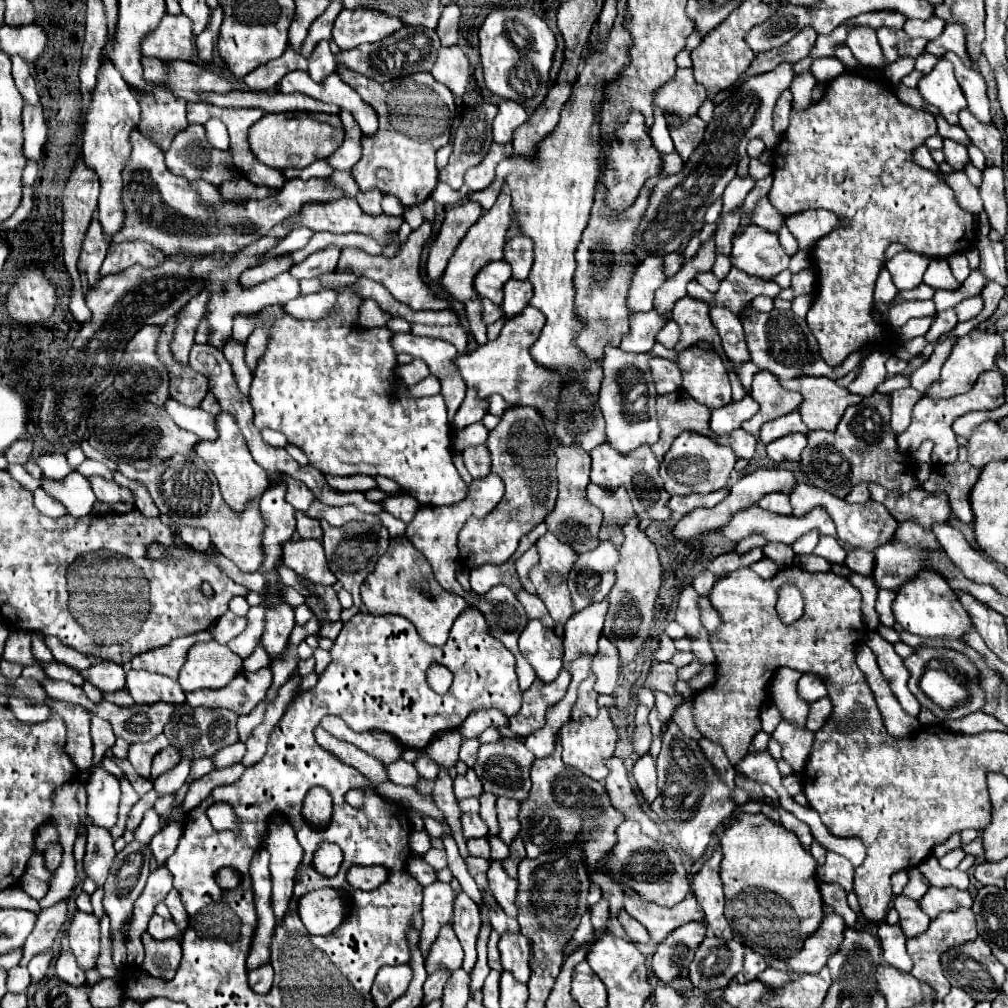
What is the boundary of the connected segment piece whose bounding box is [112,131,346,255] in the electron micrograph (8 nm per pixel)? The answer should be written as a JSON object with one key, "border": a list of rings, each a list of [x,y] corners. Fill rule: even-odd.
{"border":[[[134,131],[130,135],[130,159],[122,171],[122,205],[124,205],[124,223],[120,231],[112,235],[112,243],[142,239],[162,249],[166,255],[178,251],[194,255],[210,255],[216,249],[224,255],[234,255],[242,251],[252,241],[264,237],[276,223],[284,221],[288,215],[298,213],[308,203],[330,203],[346,197],[346,193],[334,185],[332,177],[314,177],[308,181],[292,179],[284,185],[280,195],[266,199],[248,199],[242,203],[224,201],[218,187],[198,179],[186,181],[168,171],[164,165],[164,153],[148,137]],[[208,207],[214,207],[216,217],[208,219]]]}

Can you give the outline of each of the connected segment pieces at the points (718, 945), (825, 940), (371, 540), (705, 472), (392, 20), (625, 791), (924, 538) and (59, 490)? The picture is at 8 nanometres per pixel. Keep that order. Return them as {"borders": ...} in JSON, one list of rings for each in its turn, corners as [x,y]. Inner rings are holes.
{"borders":[[[[708,935],[688,967],[688,979],[704,993],[724,989],[740,973],[742,961],[744,945],[740,941],[722,941]]],[[[836,913],[826,915],[822,919],[822,925],[818,927],[818,933],[808,937],[802,951],[786,961],[788,969],[796,973],[820,973],[828,957],[840,949],[844,941],[844,931],[846,923],[842,921],[842,917],[838,917]]],[[[322,521],[322,529],[324,529],[322,545],[326,549],[328,567],[336,575],[336,579],[344,585],[344,589],[350,591],[354,605],[360,607],[362,605],[360,585],[374,571],[376,561],[386,553],[388,543],[390,543],[390,535],[388,535],[386,527],[370,527],[366,523],[350,523],[344,527],[332,527],[332,525],[326,525],[326,521]]],[[[682,433],[674,439],[674,445],[664,455],[660,463],[660,477],[664,479],[664,487],[670,495],[690,495],[690,493],[712,493],[726,487],[728,477],[734,469],[736,455],[730,447],[722,447],[710,437],[702,437],[698,433]]],[[[356,7],[342,9],[336,17],[332,39],[340,49],[354,49],[362,43],[376,43],[404,27],[400,17],[380,13],[376,9]]],[[[610,757],[606,761],[606,767],[610,769],[608,777],[604,779],[604,787],[606,787],[606,793],[610,797],[610,803],[626,817],[626,819],[632,819],[632,821],[638,821],[640,827],[642,827],[642,833],[652,837],[652,839],[658,839],[660,837],[660,831],[656,827],[656,823],[642,811],[632,787],[630,787],[630,781],[628,781],[628,775],[626,775],[626,767],[622,763],[622,759],[618,757]]],[[[900,523],[896,531],[896,543],[894,545],[882,545],[874,551],[876,569],[874,569],[874,581],[882,589],[898,589],[904,583],[908,583],[912,577],[918,577],[922,571],[932,571],[932,563],[928,559],[928,551],[940,549],[940,543],[932,531],[924,531],[918,523]]],[[[70,473],[62,481],[46,479],[44,481],[44,491],[48,491],[52,497],[62,501],[72,517],[84,517],[92,513],[92,505],[96,501],[94,491],[90,487],[90,481],[86,481],[84,475]]]]}

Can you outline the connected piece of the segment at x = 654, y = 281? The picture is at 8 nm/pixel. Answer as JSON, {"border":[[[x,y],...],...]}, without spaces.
{"border":[[[646,257],[636,267],[636,273],[632,277],[626,305],[630,313],[638,311],[650,311],[652,309],[652,299],[654,291],[666,281],[666,275],[662,271],[662,259],[660,257]]]}

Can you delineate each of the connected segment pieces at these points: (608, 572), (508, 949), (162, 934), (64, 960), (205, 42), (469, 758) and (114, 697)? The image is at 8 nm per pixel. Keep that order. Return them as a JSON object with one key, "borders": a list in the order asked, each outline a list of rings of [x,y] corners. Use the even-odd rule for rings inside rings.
{"borders":[[[[602,541],[594,551],[578,557],[568,577],[574,611],[582,611],[584,607],[608,597],[616,581],[614,565],[618,563],[618,559],[620,553],[610,541]]],[[[504,933],[500,943],[502,969],[510,971],[520,983],[528,983],[530,979],[530,941],[524,935]]],[[[154,915],[154,917],[150,919],[148,933],[150,933],[156,941],[162,941],[162,939],[176,937],[176,935],[178,935],[178,927],[176,927],[174,921],[168,921],[168,919],[162,919],[160,915]]],[[[62,951],[62,955],[60,955],[58,961],[56,961],[56,975],[58,975],[62,981],[66,981],[66,983],[70,983],[70,985],[74,985],[74,987],[80,987],[80,985],[86,983],[86,975],[84,975],[84,971],[76,965],[72,951]]],[[[218,5],[212,11],[212,19],[210,19],[210,27],[206,27],[198,37],[196,37],[196,55],[204,65],[212,65],[214,63],[214,41],[218,37],[220,31],[220,23],[222,23],[222,7]]],[[[464,739],[464,743],[462,743],[460,759],[462,759],[470,769],[474,769],[474,765],[476,765],[478,747],[480,747],[480,741],[478,741],[478,739]]],[[[118,691],[118,693],[104,693],[104,701],[110,701],[114,705],[120,705],[120,707],[132,707],[134,705],[134,699],[130,697],[130,693],[126,691]]]]}

